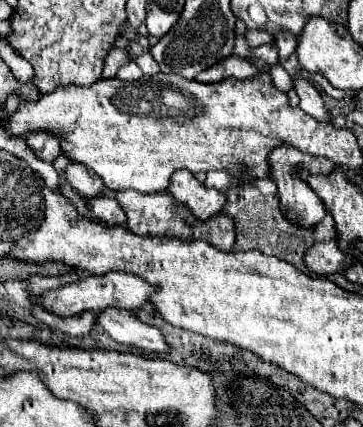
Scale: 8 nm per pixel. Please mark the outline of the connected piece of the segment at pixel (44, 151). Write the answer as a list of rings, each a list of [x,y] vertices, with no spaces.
[[[29,133],[27,135],[27,143],[29,147],[43,159],[53,163],[53,159],[59,155],[59,137],[55,137],[55,133]]]

